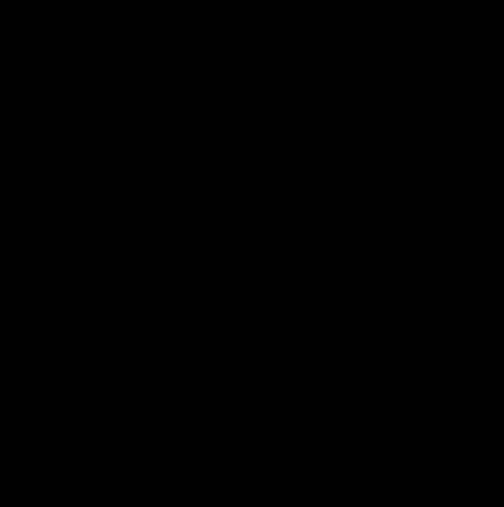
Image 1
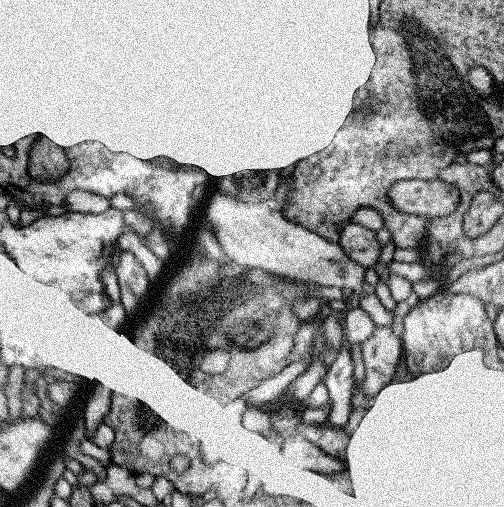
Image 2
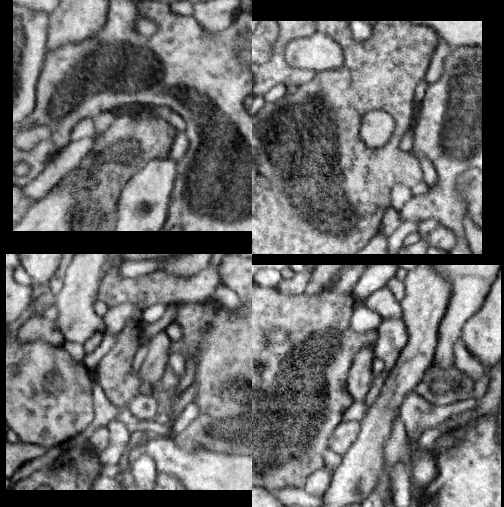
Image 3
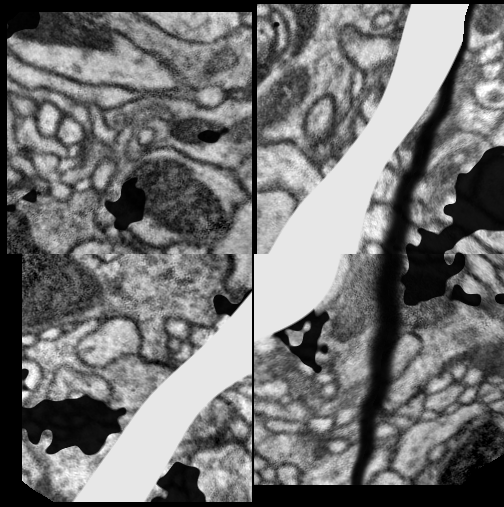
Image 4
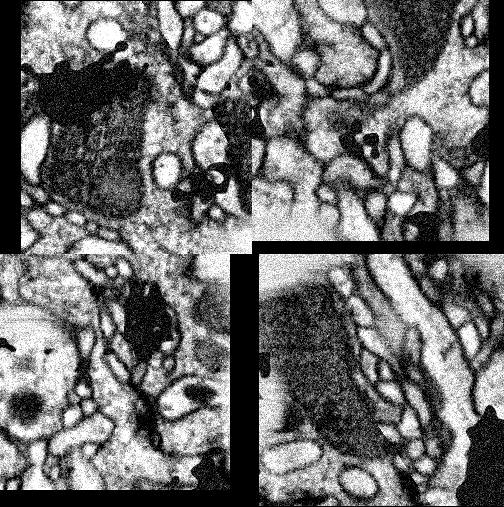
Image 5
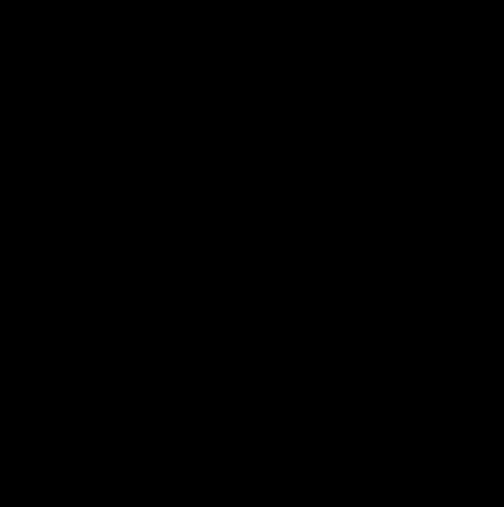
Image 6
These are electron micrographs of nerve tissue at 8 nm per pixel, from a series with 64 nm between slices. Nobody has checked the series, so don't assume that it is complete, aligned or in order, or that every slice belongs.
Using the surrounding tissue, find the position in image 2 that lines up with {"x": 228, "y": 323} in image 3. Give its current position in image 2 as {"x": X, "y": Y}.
{"x": 260, "y": 399}

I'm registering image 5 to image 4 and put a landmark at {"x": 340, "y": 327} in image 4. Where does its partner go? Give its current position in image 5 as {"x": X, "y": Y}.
{"x": 201, "y": 310}

